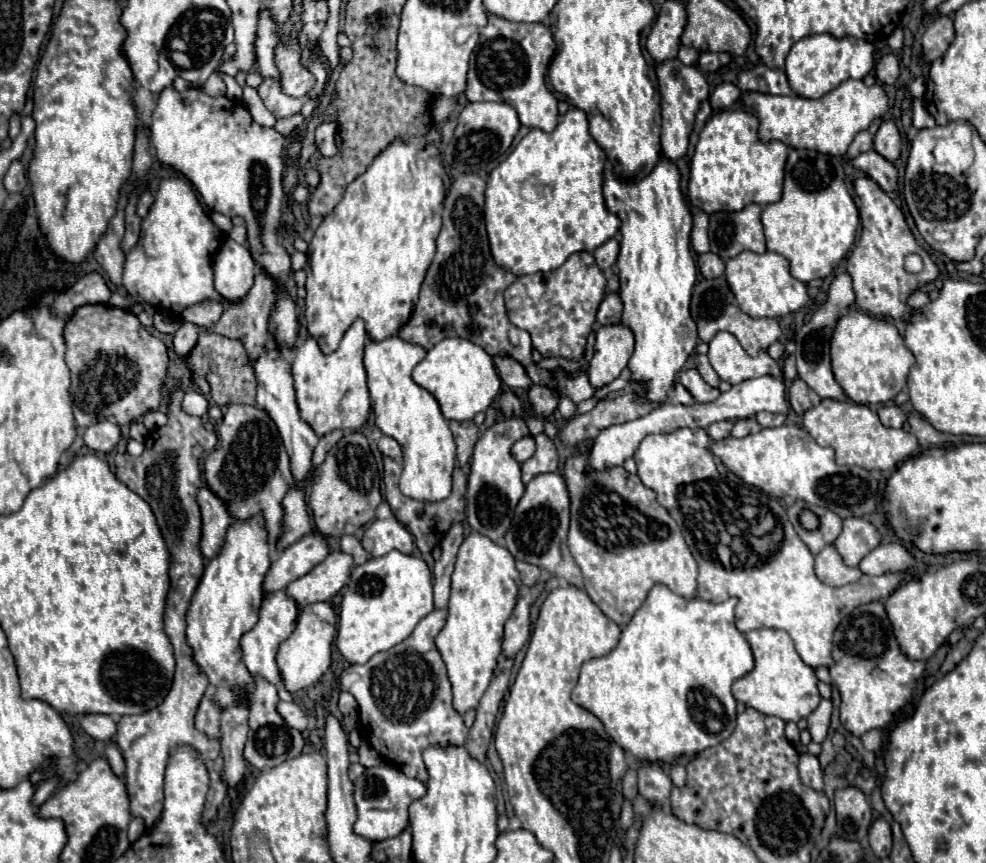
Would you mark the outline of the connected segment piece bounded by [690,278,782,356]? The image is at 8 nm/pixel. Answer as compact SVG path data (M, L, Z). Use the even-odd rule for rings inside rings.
M704 278L700 280L694 290L692 290L692 306L690 306L692 318L698 326L698 336L702 342L710 342L718 332L726 330L730 334L734 334L738 338L738 342L742 344L742 348L750 354L756 356L758 350L766 350L772 342L776 342L782 334L778 322L774 318L752 318L748 314L744 314L738 304L736 298L726 282L726 278Z

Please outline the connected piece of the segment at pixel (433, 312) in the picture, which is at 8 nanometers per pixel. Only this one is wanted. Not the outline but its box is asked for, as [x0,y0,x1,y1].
[398,174,556,388]

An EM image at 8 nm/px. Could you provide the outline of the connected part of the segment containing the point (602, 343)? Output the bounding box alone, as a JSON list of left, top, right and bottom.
[588,324,634,388]

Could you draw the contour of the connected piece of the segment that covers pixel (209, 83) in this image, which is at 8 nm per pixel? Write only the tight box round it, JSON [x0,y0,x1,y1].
[202,72,226,96]

